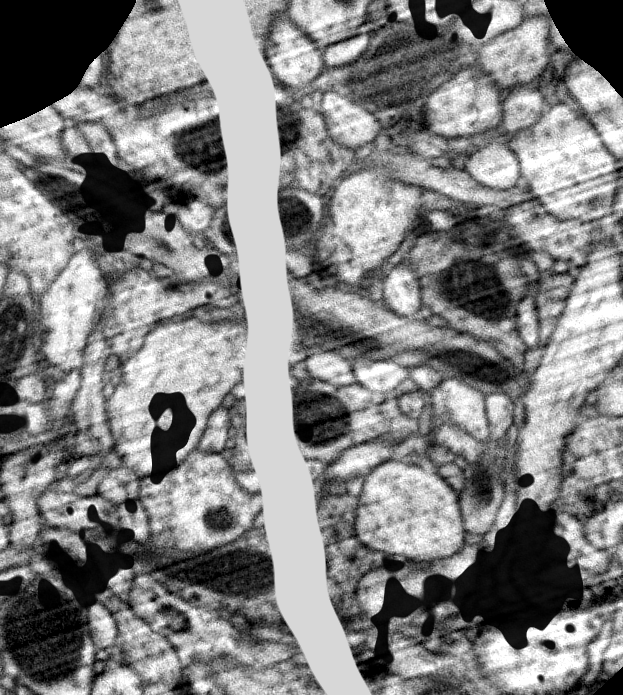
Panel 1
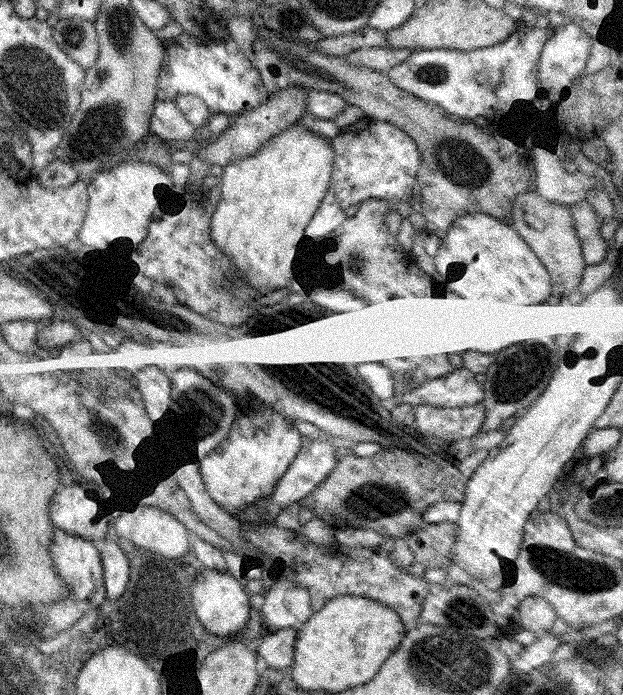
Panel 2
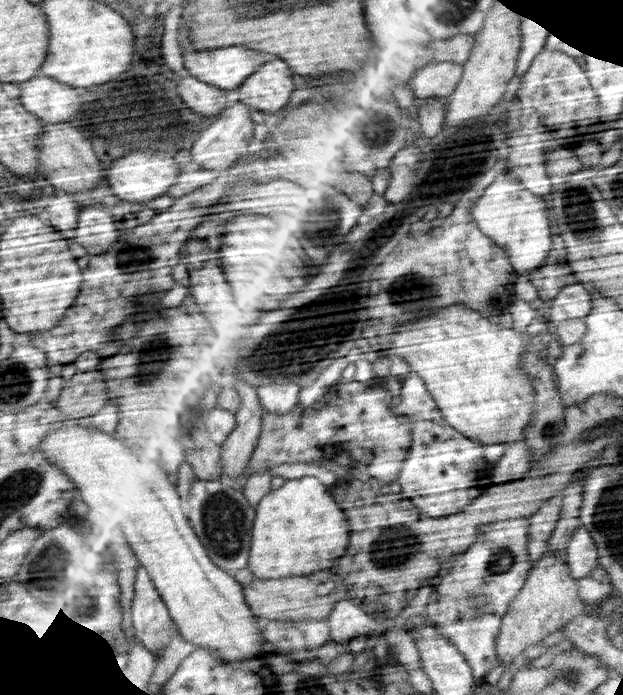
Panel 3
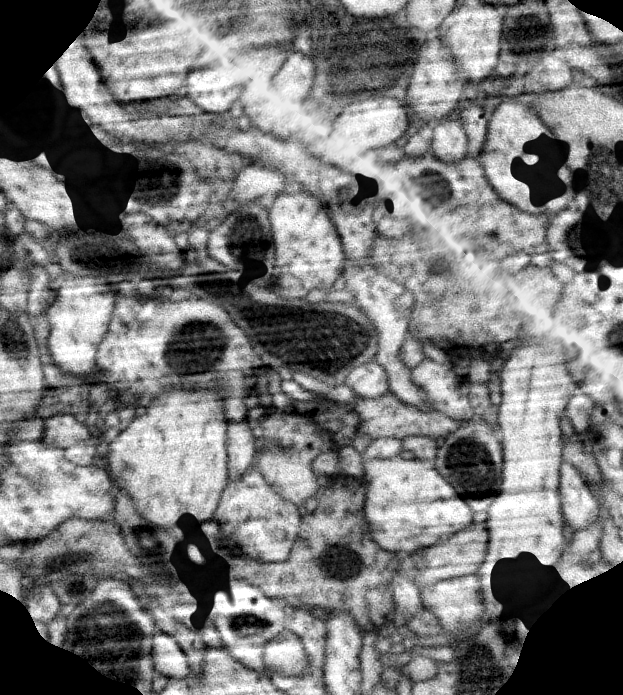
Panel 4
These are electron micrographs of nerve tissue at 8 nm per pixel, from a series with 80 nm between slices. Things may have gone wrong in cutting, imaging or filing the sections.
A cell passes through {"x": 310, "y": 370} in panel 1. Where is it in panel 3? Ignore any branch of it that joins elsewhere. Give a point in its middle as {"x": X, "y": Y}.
{"x": 329, "y": 377}

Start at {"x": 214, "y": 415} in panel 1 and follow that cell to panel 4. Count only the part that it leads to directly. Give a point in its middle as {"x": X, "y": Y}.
{"x": 242, "y": 447}

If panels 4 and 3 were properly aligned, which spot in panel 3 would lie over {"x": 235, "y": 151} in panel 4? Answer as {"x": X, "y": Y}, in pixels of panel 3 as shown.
{"x": 279, "y": 157}

